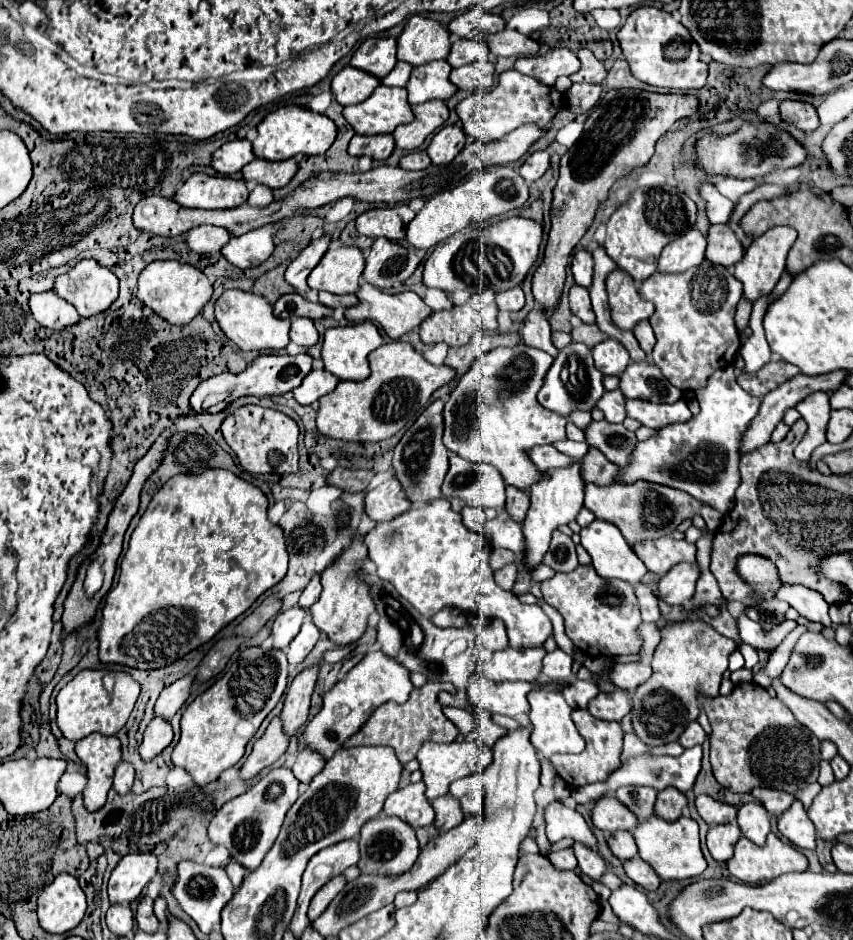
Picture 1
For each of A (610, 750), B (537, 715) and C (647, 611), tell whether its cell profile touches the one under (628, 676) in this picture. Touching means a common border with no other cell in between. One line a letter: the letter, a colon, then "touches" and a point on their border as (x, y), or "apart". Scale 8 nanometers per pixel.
A: apart
B: apart
C: apart

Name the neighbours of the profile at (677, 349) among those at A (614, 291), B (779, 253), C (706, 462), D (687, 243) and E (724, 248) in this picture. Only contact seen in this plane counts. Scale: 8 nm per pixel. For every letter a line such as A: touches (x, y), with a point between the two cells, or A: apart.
A: touches (646, 300)
B: touches (738, 281)
C: touches (711, 375)
D: touches (681, 271)
E: touches (718, 264)

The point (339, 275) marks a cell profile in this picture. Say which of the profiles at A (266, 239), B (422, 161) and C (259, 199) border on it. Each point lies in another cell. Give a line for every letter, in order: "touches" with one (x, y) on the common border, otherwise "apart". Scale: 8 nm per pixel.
A: apart
B: apart
C: apart

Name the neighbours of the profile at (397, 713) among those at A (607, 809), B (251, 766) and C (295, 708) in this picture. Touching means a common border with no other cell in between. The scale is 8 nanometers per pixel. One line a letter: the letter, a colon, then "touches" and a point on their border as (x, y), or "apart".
A: apart
B: apart
C: apart

